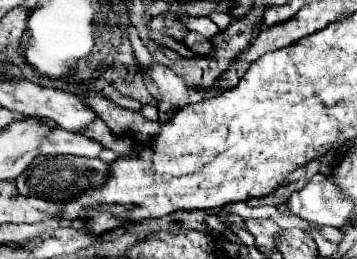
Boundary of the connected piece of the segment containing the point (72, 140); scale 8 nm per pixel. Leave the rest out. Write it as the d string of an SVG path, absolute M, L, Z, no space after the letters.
M53 128L51 134L45 138L45 142L39 146L41 156L59 156L59 154L73 154L73 156L85 156L85 158L97 158L103 150L103 144L97 140L91 140L83 134L67 132L63 128Z

